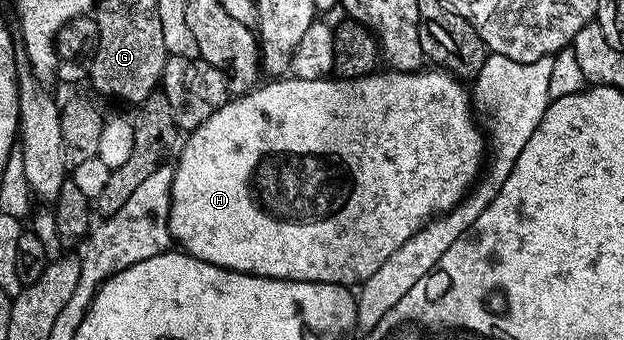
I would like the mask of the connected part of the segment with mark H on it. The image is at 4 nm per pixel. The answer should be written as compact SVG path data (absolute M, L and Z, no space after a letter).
M441 69L417 71L379 70L359 79L296 79L278 77L270 84L259 85L253 91L231 98L208 121L189 132L181 144L178 163L173 164L174 180L170 186L170 233L173 242L186 254L224 269L242 271L269 279L295 279L301 283L340 283L361 285L408 237L426 226L439 213L451 211L466 198L472 184L479 178L488 155L488 139L478 132L474 120L472 95L463 80Z

